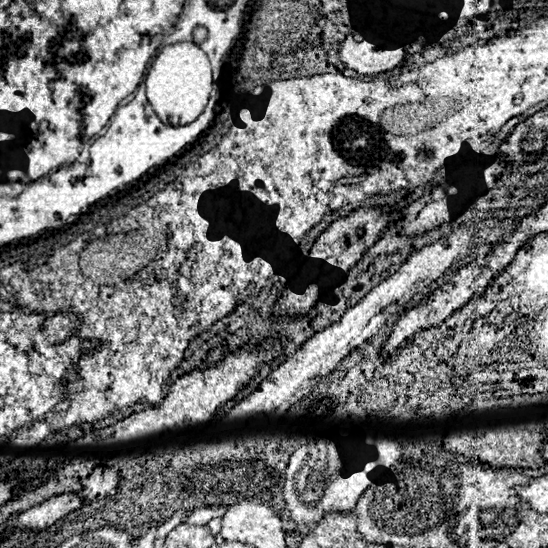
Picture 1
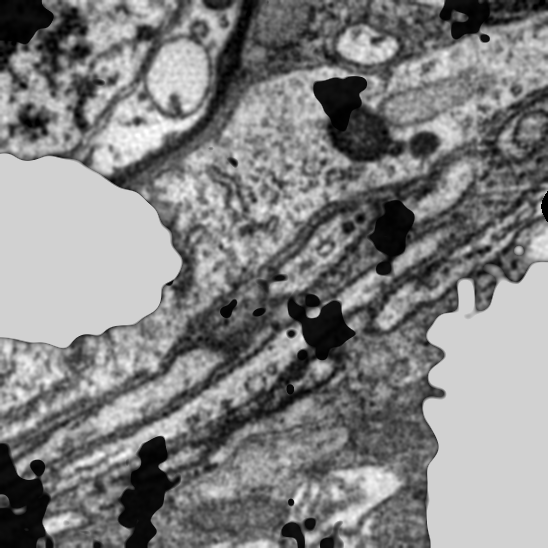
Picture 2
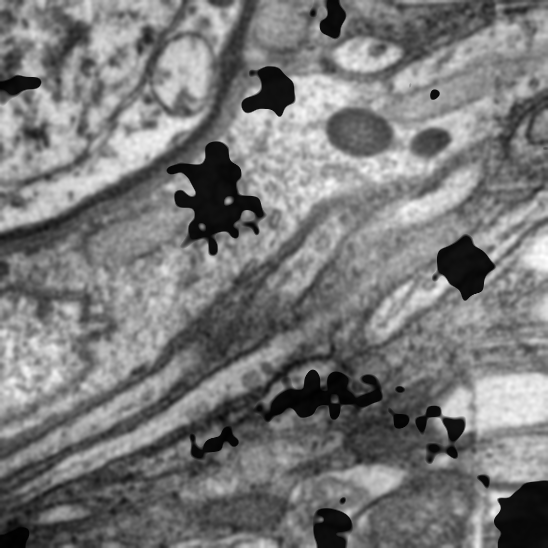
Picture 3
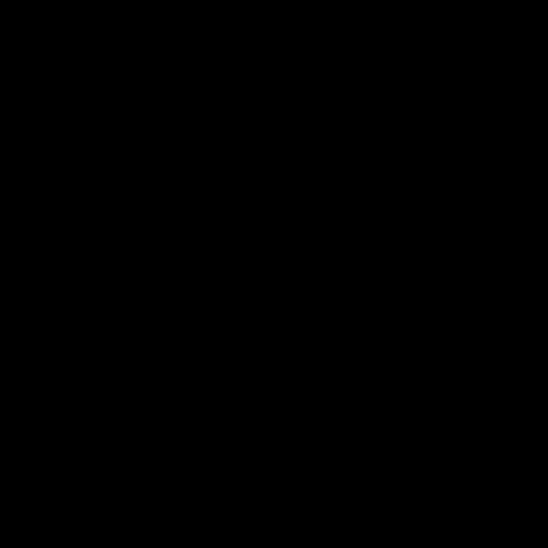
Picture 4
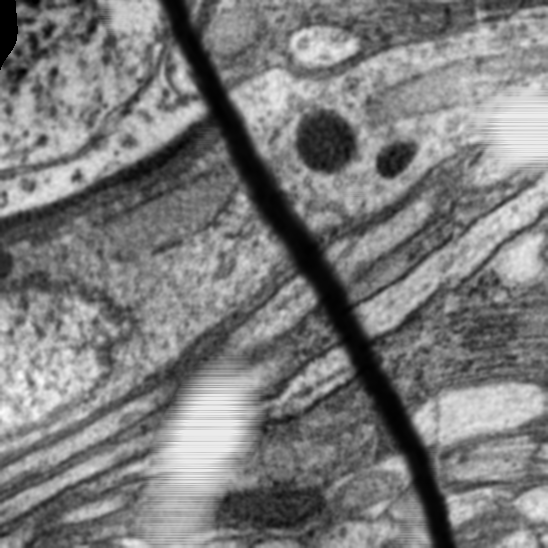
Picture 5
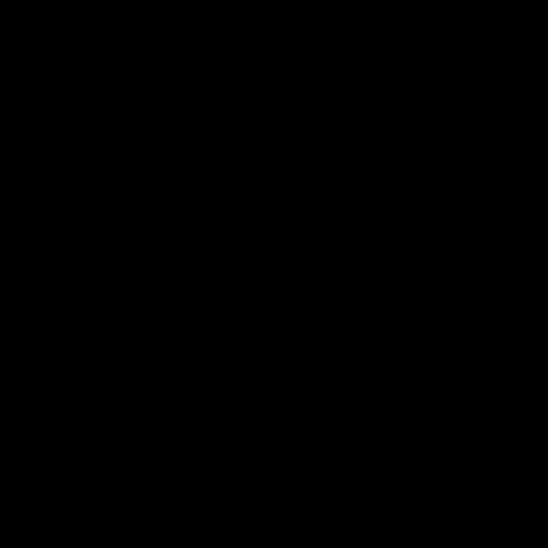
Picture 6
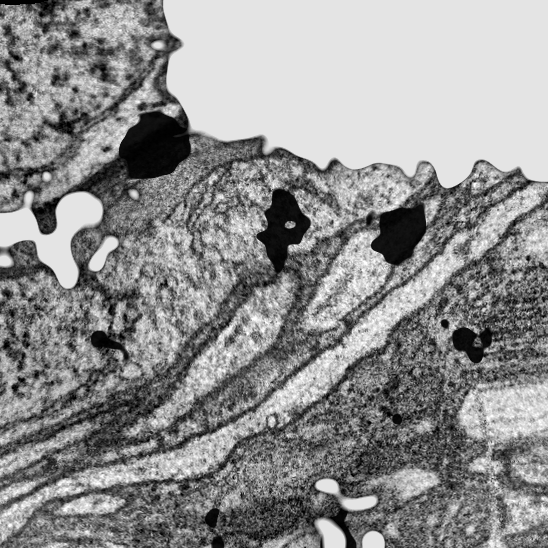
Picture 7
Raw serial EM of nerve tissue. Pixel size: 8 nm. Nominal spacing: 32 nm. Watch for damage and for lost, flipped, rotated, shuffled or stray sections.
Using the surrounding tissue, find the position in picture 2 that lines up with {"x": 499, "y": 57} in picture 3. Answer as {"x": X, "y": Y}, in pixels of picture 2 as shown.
{"x": 480, "y": 66}

